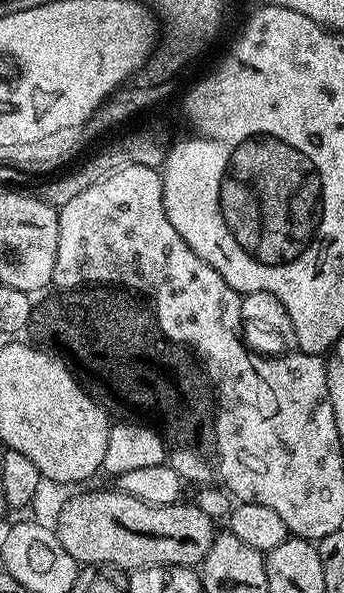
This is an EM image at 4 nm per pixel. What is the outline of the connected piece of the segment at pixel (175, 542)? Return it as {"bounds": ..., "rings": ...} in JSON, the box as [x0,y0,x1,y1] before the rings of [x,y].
{"bounds":[55,489,216,571],"rings":[[[119,489],[73,494],[69,496],[58,517],[55,533],[64,550],[72,555],[78,564],[86,567],[118,567],[124,569],[123,571],[162,565],[196,567],[213,545],[216,523],[199,511],[194,503],[184,504],[150,505],[132,495],[126,495]]]}

